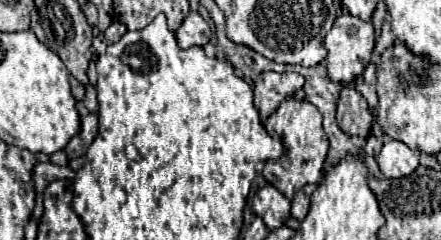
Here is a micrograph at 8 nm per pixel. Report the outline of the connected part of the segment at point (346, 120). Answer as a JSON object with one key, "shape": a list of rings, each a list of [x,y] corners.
{"shape":[[[344,85],[340,91],[336,123],[348,135],[358,135],[362,139],[372,135],[374,113],[368,109],[362,93],[358,93],[352,85]]]}

